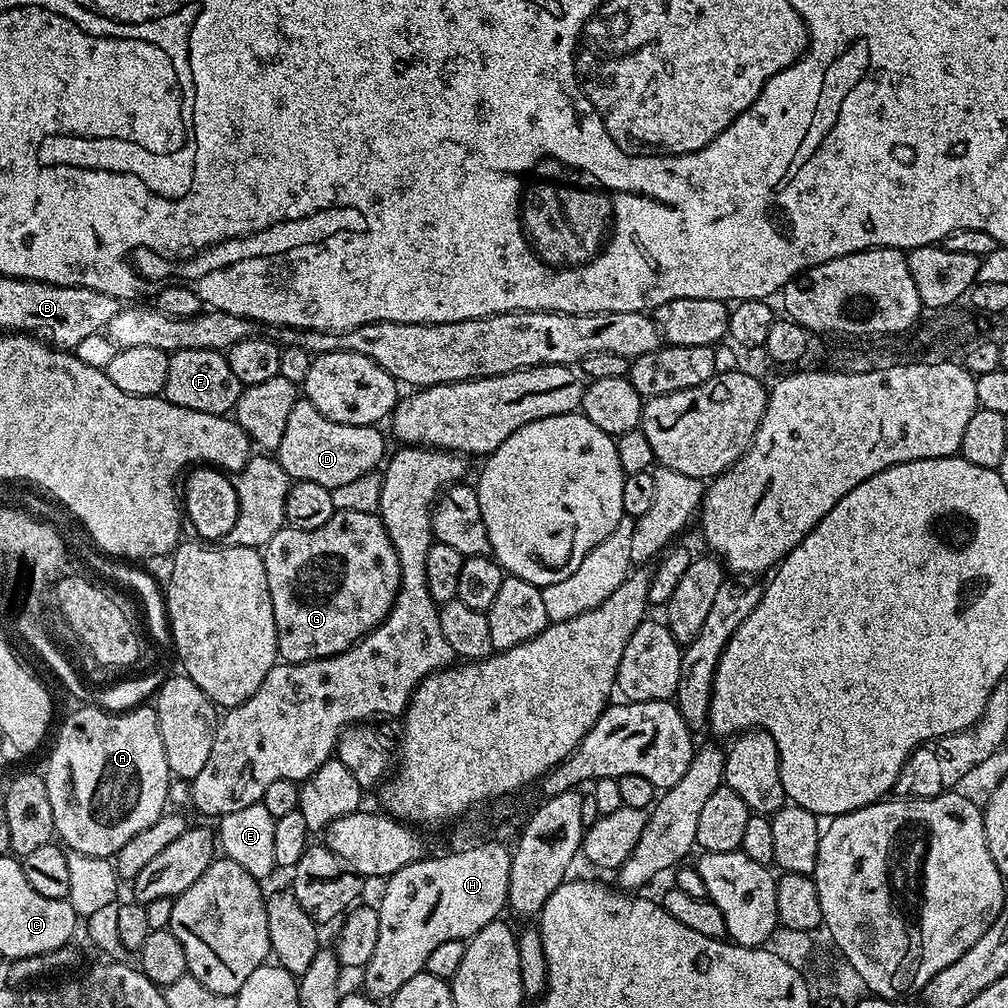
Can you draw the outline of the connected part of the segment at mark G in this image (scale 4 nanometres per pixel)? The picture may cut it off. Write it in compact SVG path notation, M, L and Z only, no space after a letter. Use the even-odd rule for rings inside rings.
M354 510L335 511L326 522L326 526L318 526L318 530L298 530L287 526L278 530L274 538L264 545L262 549L264 565L266 566L266 582L270 586L270 602L274 606L274 626L276 627L276 650L279 659L286 664L305 664L308 660L321 660L327 656L337 656L339 652L345 652L352 647L357 640L364 639L369 632L378 627L388 611L392 609L392 603L396 601L396 594L400 590L400 563L398 554L390 542L390 534L386 526L381 522L377 513L358 513Z

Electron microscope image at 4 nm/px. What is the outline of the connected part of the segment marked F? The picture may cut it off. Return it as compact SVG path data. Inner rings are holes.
M178 350L168 357L166 370L166 386L162 393L164 399L174 402L178 406L186 406L186 410L198 410L202 414L223 416L231 413L236 407L242 391L238 378L234 378L234 370L230 370L227 355L214 350Z

